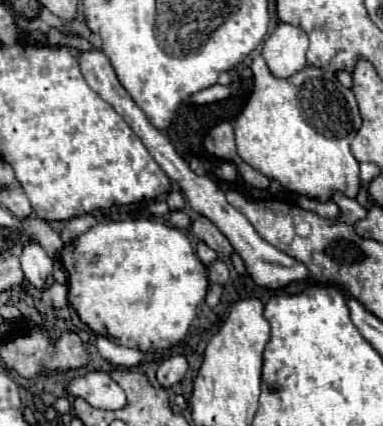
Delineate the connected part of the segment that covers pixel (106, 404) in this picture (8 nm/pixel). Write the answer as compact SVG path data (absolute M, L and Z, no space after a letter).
M94 371L72 379L68 391L74 397L86 399L96 409L120 409L127 403L126 393L106 371Z

